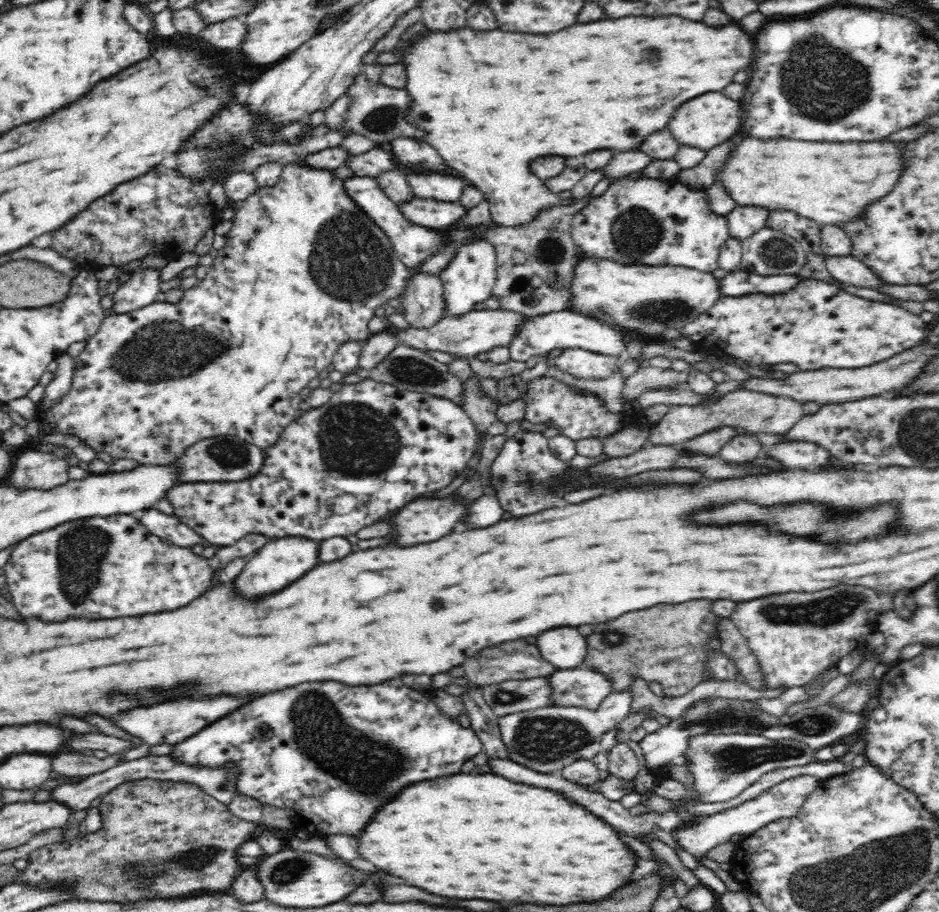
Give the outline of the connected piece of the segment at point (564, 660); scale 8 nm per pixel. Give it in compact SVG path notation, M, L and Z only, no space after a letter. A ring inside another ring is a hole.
M556 628L542 632L536 638L544 660L557 669L582 666L586 658L586 638L576 628Z

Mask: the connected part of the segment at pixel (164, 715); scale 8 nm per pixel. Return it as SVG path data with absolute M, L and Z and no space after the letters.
M214 696L214 698L182 698L182 700L172 700L164 702L158 706L150 708L134 708L128 712L118 714L112 722L114 726L122 728L124 732L142 738L148 745L156 744L178 744L186 740L189 736L204 730L208 726L216 723L216 720L224 720L224 716L232 714L240 706L252 702L254 696Z

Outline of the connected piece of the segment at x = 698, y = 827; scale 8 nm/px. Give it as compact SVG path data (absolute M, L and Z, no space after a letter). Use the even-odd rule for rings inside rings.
M800 774L800 776L788 778L788 780L772 786L772 788L768 788L760 796L756 796L752 800L746 800L746 802L742 802L738 806L732 806L728 810L720 810L720 812L710 814L710 816L694 816L688 822L684 820L678 828L672 829L677 849L685 850L694 859L702 860L706 858L708 852L719 844L750 836L753 832L760 830L760 828L774 822L774 820L796 816L800 807L804 804L804 800L814 792L814 788L816 788L819 781L816 776Z

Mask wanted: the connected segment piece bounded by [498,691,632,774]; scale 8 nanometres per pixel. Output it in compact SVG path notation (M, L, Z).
M616 691L610 693L598 708L592 708L592 710L584 707L546 706L502 716L499 718L498 728L500 735L502 735L502 741L504 741L504 747L507 748L506 758L542 774L560 774L560 771L566 768L567 764L572 764L572 761L592 760L598 753L604 752L600 746L603 736L615 730L618 724L622 724L629 716L631 702L632 693L630 691Z

